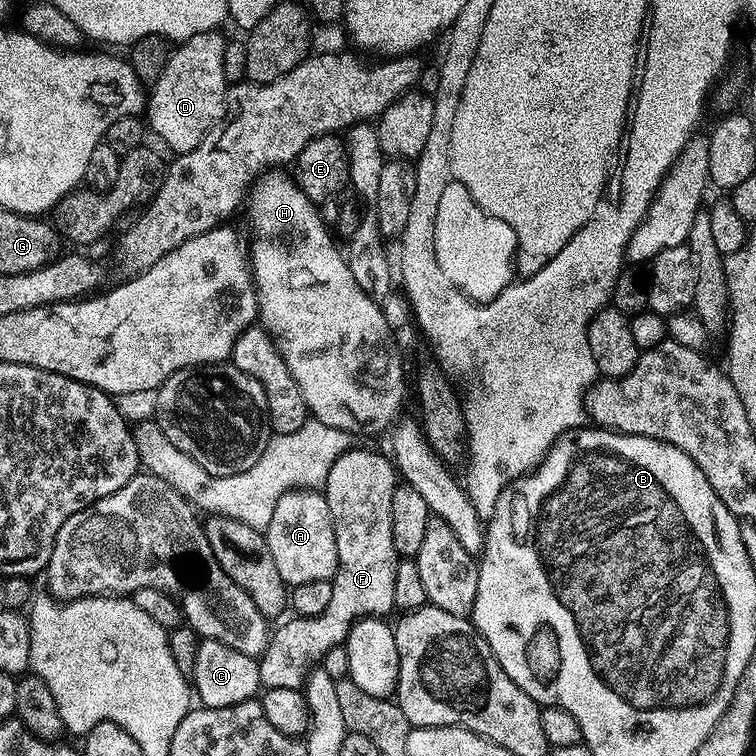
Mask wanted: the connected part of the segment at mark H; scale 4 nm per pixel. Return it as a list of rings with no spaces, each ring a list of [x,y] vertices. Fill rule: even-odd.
[[[270,174],[251,189],[250,204],[252,200],[252,236],[250,235],[250,259],[252,261],[252,278],[256,281],[256,307],[258,309],[258,320],[264,329],[272,335],[272,341],[276,343],[276,348],[282,354],[294,382],[298,382],[298,390],[302,390],[302,398],[306,398],[306,406],[309,413],[321,424],[328,428],[337,428],[345,434],[352,432],[356,436],[372,436],[375,432],[384,432],[397,423],[396,419],[400,416],[400,411],[404,408],[404,399],[408,396],[408,376],[404,373],[404,364],[400,361],[402,349],[396,343],[393,330],[387,325],[379,303],[354,282],[354,274],[350,274],[350,266],[345,253],[336,249],[337,241],[332,239],[329,229],[320,216],[317,205],[312,203],[310,198],[302,194],[295,181],[284,174]]]

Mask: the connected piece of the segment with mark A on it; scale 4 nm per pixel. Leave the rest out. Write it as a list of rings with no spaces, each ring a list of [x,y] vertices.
[[[289,490],[278,498],[266,530],[270,555],[285,585],[333,580],[338,570],[338,546],[330,506],[320,490]]]

